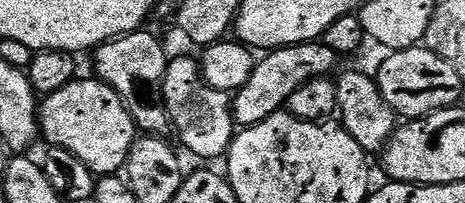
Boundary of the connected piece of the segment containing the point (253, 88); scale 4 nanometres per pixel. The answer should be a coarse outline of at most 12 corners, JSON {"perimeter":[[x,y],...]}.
{"perimeter":[[319,40],[280,46],[256,61],[233,95],[236,127],[280,113],[306,82],[330,75]]}

